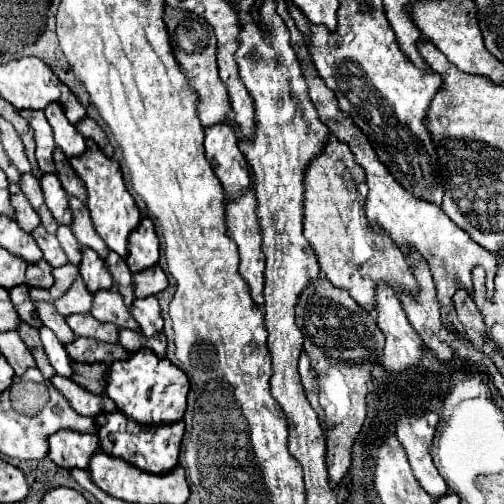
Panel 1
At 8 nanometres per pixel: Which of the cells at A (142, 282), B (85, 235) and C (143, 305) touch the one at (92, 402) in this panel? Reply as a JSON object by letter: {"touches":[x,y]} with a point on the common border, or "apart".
{"A":"apart","B":"apart","C":"apart"}

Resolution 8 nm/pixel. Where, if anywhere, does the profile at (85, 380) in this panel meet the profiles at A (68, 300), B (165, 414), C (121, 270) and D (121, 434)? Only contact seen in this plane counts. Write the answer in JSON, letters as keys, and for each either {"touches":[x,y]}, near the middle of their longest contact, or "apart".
{"A":"apart","B":{"touches":[106,379]},"C":"apart","D":"apart"}

